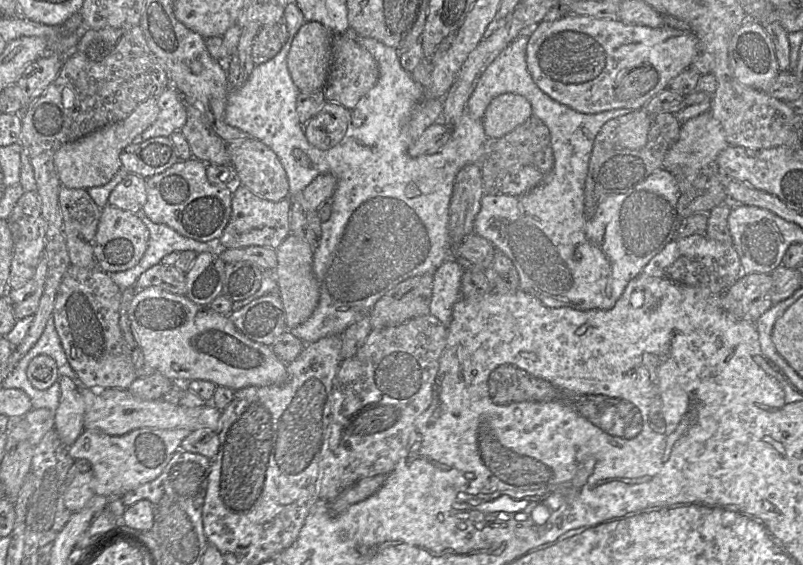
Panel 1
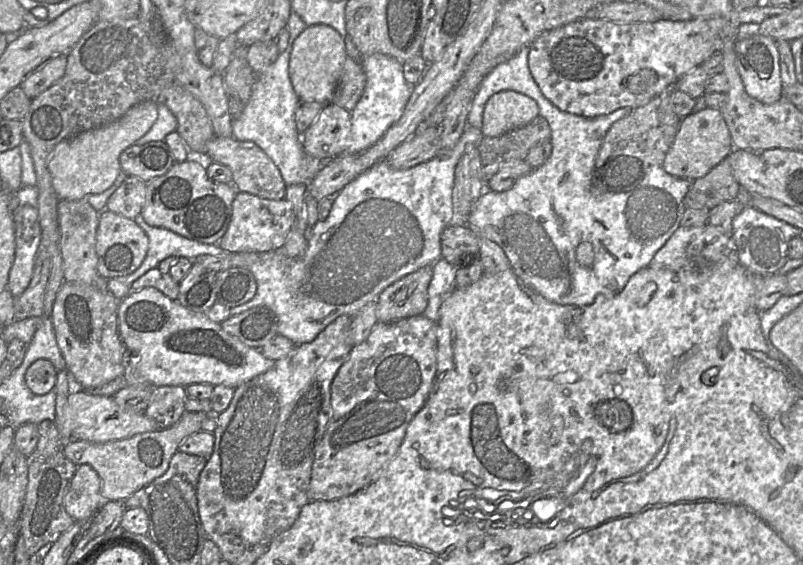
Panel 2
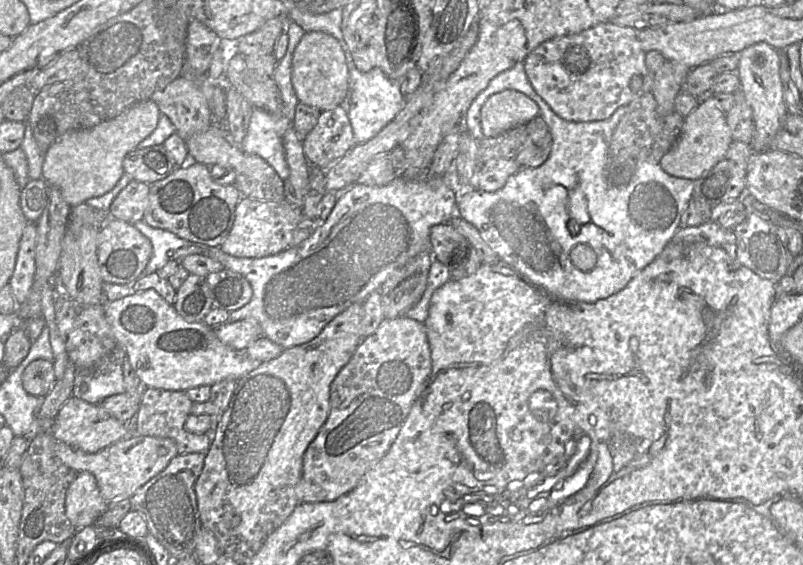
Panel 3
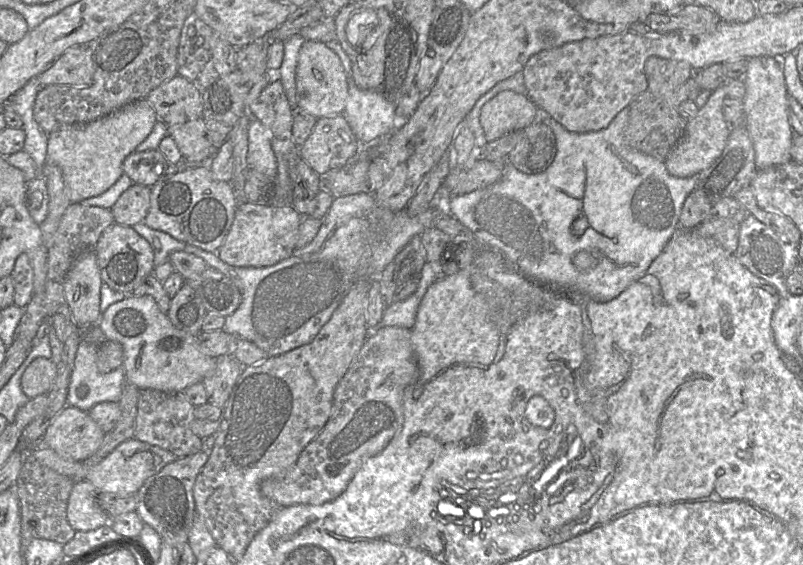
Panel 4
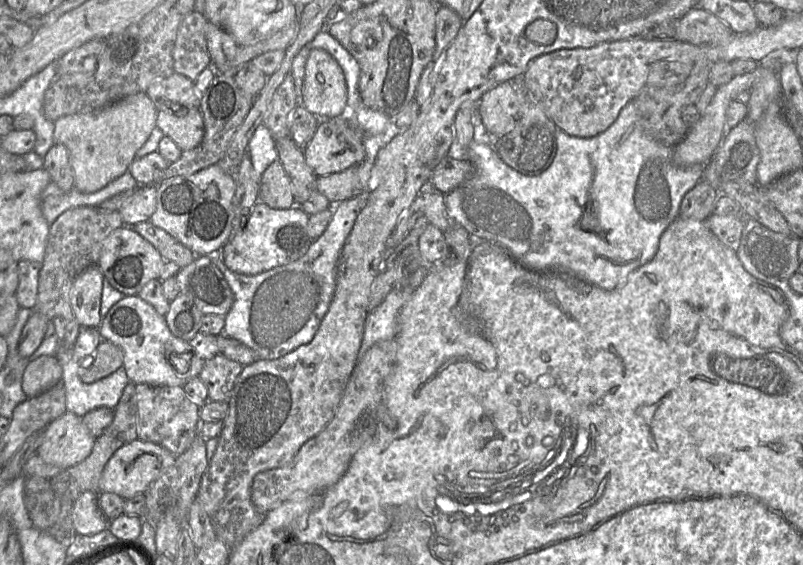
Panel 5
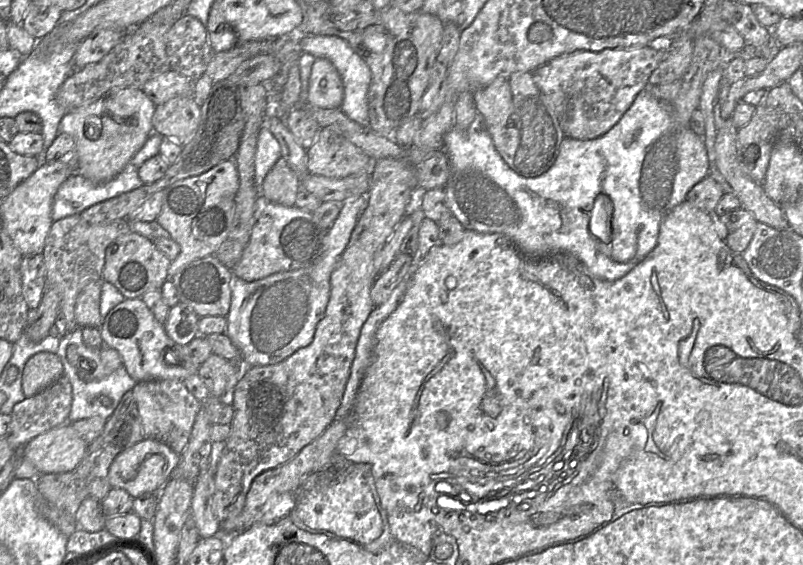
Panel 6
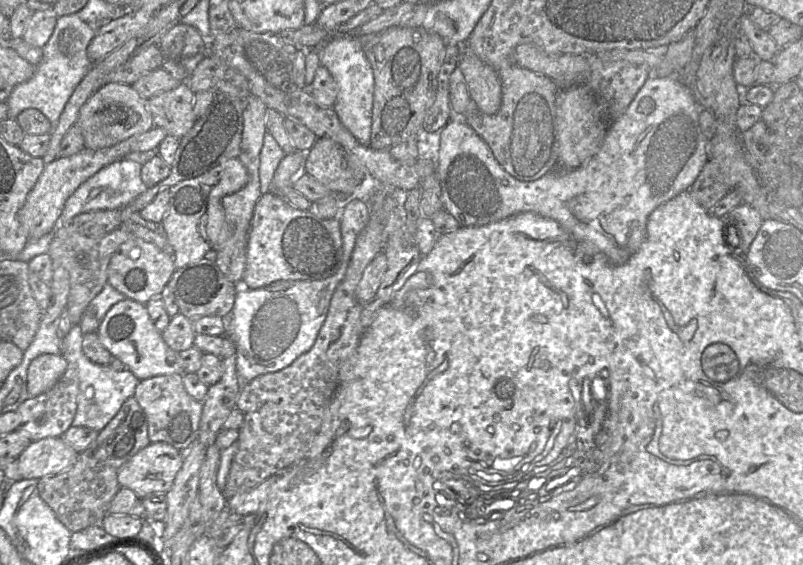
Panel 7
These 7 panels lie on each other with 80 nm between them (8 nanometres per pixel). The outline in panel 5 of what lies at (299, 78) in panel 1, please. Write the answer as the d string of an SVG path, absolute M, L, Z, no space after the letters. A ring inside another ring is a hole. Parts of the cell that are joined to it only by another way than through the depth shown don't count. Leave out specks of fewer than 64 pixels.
M323 49L310 50L301 105L319 119L344 117L348 113L344 72L336 59Z

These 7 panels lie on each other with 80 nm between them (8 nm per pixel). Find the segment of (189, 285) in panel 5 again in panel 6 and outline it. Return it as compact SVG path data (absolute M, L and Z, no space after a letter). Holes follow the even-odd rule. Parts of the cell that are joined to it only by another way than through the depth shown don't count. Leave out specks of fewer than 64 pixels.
M207 256L195 260L183 267L171 279L179 302L187 305L198 316L226 316L231 305L230 279L232 270L225 267L215 256Z

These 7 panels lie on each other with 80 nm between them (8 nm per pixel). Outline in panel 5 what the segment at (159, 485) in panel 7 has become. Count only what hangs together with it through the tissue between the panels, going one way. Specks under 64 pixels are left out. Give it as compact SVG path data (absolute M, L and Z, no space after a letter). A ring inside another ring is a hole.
M135 439L119 448L108 460L99 480L99 490L130 499L136 494L144 493L149 485L175 462L175 459L176 456L161 445Z

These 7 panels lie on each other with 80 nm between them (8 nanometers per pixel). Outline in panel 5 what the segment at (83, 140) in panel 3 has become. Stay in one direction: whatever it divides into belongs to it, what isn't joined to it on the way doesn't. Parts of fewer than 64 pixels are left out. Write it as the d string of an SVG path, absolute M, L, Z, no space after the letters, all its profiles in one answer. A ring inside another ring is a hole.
M140 92L98 111L68 115L55 121L54 143L64 145L69 151L74 188L82 193L94 193L129 170L136 152L156 127L157 112L149 97Z

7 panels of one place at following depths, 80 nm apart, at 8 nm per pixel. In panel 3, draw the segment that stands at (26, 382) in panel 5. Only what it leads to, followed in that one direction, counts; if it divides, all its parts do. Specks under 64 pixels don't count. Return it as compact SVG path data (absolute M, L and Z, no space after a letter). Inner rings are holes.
M45 359L32 361L22 374L25 391L37 397L45 397L56 381L54 365Z

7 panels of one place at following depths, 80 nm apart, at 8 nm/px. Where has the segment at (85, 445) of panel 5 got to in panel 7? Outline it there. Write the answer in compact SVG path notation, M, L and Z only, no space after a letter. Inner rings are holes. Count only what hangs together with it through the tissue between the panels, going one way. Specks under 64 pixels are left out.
M47 437L30 443L17 458L22 479L54 476L68 469L78 453L62 437Z

